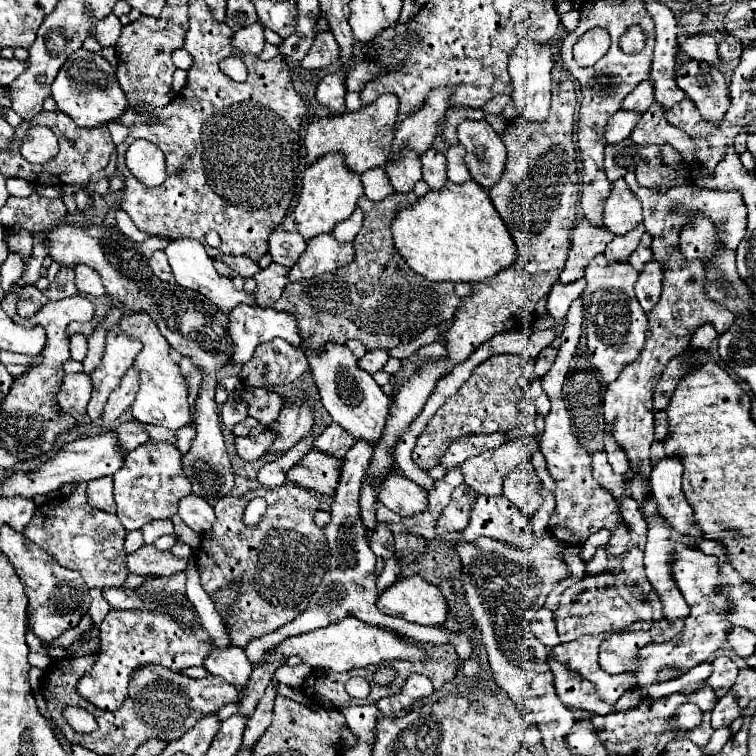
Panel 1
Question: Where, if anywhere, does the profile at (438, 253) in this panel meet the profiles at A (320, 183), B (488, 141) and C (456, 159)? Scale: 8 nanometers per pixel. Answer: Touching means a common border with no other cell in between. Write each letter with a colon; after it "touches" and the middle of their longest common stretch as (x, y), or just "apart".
A: apart
B: touches (479, 184)
C: touches (459, 183)

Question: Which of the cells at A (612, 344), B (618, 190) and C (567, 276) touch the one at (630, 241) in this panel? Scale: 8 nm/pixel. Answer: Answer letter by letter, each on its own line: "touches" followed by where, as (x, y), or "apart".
A: touches (613, 260)
B: touches (628, 231)
C: touches (608, 243)

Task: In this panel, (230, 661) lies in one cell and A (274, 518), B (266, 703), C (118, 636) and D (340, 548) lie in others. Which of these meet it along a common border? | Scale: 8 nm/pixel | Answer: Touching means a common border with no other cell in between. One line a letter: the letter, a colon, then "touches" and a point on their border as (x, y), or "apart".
A: touches (238, 646)
B: apart
C: touches (206, 656)
D: touches (248, 658)

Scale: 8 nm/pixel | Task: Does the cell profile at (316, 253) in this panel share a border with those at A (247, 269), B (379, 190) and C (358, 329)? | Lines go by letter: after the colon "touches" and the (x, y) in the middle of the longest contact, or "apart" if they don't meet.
A: apart
B: apart
C: touches (328, 271)

